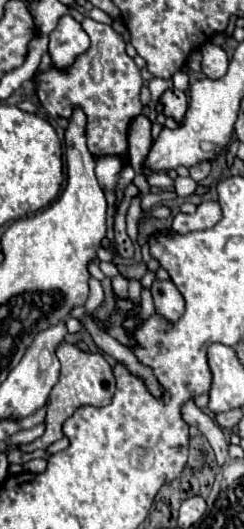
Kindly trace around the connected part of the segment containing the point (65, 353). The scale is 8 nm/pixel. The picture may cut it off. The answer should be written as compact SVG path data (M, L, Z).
M61 343L59 349L57 349L57 359L61 361L61 375L59 375L59 381L55 383L55 387L51 389L51 395L49 395L47 417L45 417L45 433L39 439L35 439L33 443L19 445L21 451L47 449L53 441L63 437L61 425L63 425L63 421L67 417L73 415L73 411L77 407L81 407L81 405L101 407L101 405L107 405L111 401L111 397L113 397L113 391L115 391L113 371L111 371L111 365L103 359L101 353L87 353L87 351L81 351L75 345Z

